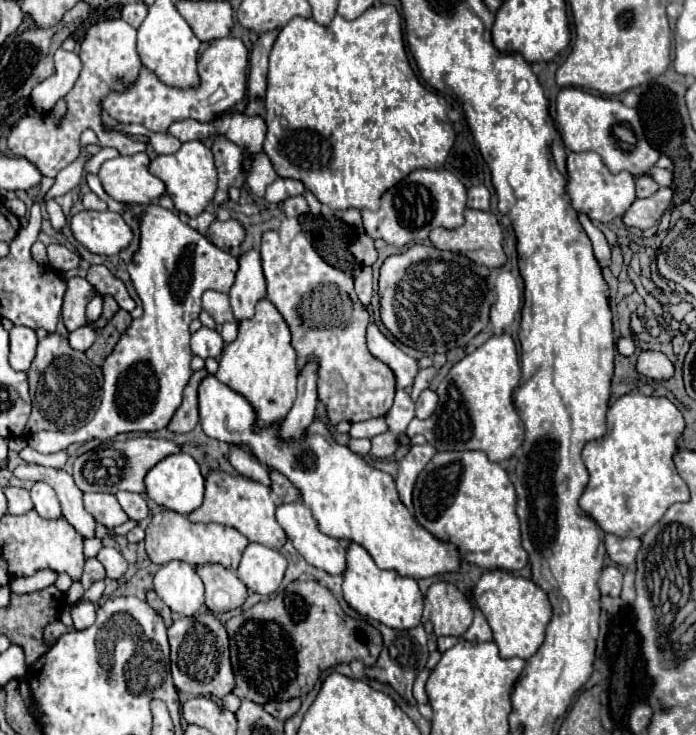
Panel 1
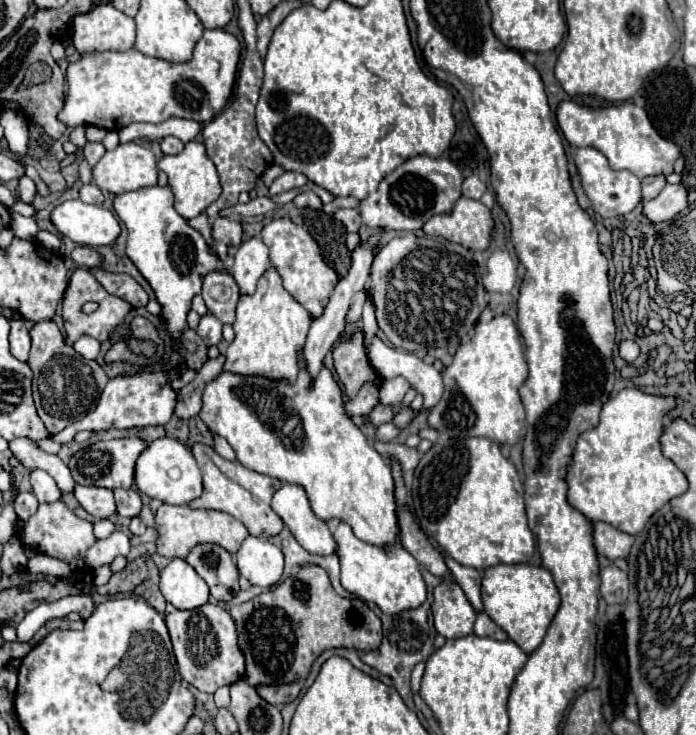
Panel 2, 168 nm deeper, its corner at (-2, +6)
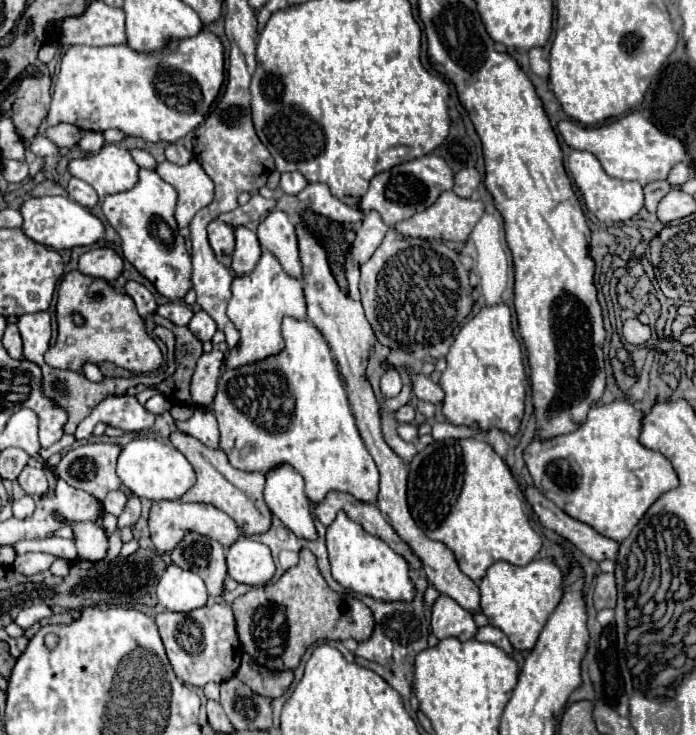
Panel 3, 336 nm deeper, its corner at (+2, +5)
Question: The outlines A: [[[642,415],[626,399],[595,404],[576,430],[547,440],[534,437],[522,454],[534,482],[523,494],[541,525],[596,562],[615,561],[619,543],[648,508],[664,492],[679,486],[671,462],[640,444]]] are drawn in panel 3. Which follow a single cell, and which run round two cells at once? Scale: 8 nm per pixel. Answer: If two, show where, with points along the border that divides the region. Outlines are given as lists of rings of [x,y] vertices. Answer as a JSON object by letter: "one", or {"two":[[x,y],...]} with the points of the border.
{"A":{"two":[[533,484],[563,511],[575,519],[587,523],[600,534],[619,542]]}}

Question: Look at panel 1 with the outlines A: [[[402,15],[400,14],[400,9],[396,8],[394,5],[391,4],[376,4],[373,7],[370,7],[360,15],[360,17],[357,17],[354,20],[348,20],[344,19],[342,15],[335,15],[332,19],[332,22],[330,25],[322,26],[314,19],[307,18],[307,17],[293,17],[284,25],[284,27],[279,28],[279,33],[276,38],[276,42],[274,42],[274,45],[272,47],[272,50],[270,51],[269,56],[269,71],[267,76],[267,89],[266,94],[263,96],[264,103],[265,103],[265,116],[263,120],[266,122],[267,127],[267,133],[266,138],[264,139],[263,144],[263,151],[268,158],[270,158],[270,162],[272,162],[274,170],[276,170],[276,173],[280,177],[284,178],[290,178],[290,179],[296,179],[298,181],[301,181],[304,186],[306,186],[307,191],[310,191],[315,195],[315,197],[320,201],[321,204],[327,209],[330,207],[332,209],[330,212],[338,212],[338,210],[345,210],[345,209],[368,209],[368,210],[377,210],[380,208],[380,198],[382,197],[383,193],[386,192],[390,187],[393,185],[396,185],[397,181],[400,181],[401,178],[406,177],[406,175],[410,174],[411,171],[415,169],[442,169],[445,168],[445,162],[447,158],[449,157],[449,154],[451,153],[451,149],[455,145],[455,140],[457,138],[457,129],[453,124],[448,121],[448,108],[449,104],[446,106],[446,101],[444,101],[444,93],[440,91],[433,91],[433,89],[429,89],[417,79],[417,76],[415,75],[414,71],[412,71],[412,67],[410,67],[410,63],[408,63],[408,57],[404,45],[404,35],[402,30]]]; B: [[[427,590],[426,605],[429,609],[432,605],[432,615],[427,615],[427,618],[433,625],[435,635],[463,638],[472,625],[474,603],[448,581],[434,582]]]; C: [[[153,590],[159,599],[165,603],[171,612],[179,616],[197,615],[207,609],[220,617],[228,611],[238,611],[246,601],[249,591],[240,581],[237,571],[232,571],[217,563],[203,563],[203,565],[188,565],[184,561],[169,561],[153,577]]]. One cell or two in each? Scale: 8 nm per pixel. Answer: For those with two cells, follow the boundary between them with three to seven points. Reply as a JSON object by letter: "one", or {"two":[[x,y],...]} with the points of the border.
{"A":"one","B":"one","C":{"two":[[195,567],[195,572],[204,588],[204,608]]}}

